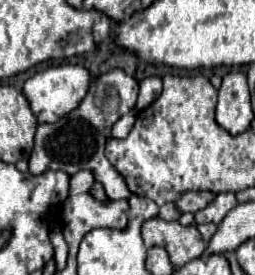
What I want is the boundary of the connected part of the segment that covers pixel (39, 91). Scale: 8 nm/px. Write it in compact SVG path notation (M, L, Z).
M63 64L31 76L23 86L23 94L27 96L37 120L45 124L45 122L57 122L57 118L63 118L65 114L75 110L85 98L89 84L91 84L91 74L87 68L77 64Z

